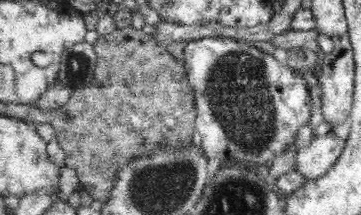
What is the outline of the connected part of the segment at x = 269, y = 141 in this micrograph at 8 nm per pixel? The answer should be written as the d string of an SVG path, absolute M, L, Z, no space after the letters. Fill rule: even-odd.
M207 37L189 43L183 52L187 77L196 93L195 130L202 137L206 157L218 159L221 164L234 161L266 164L279 155L292 141L302 126L308 126L311 100L306 81L297 72L280 63L274 55L251 46L250 42L234 41L224 37Z

